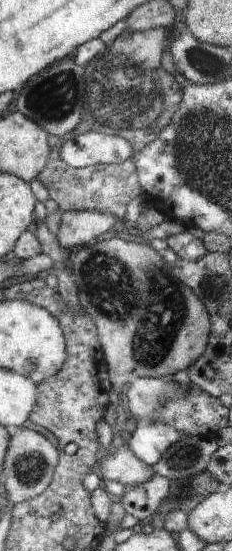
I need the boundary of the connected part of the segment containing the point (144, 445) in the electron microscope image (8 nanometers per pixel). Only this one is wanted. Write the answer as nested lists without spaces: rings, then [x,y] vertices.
[[[140,422],[127,445],[140,462],[154,465],[180,436],[172,426]]]

